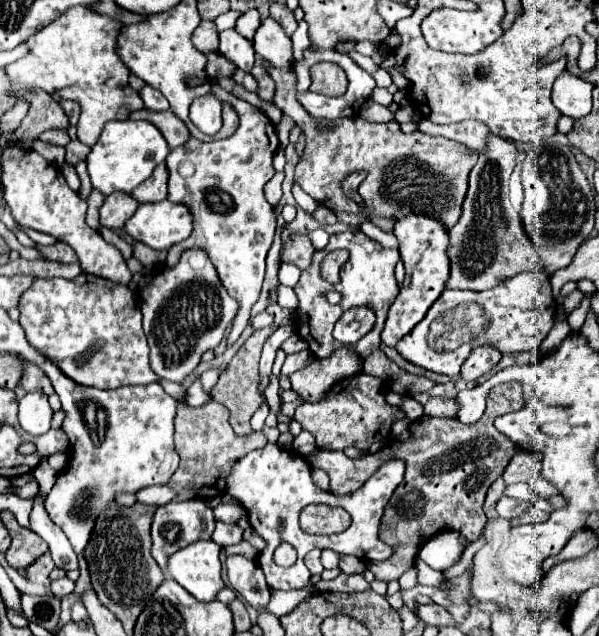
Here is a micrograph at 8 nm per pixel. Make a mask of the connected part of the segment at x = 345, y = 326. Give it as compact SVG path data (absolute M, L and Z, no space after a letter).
M352 309L346 311L340 321L336 323L334 327L334 337L340 341L340 343L352 343Z

